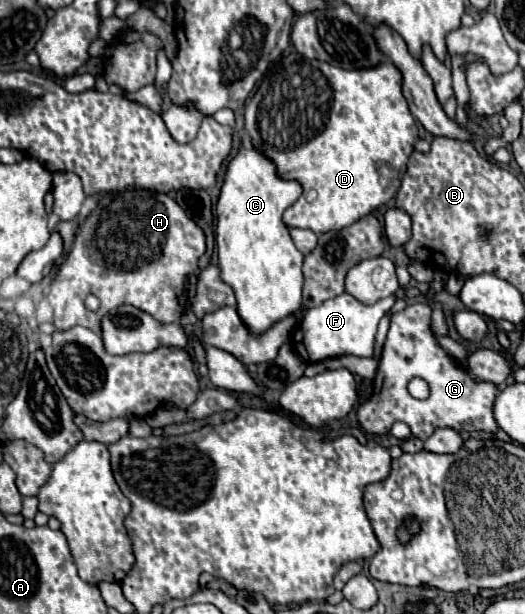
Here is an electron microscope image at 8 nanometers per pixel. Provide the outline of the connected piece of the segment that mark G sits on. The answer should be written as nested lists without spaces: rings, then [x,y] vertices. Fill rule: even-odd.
[[[417,301],[395,313],[379,359],[375,375],[375,395],[357,407],[359,425],[373,435],[387,435],[395,421],[403,421],[411,427],[411,433],[425,441],[433,429],[451,427],[455,431],[487,431],[495,433],[497,423],[493,419],[493,401],[497,385],[489,381],[477,381],[463,365],[459,365],[435,339],[429,327],[431,305]],[[413,377],[427,381],[431,395],[425,401],[417,401],[407,393],[407,383]]]

